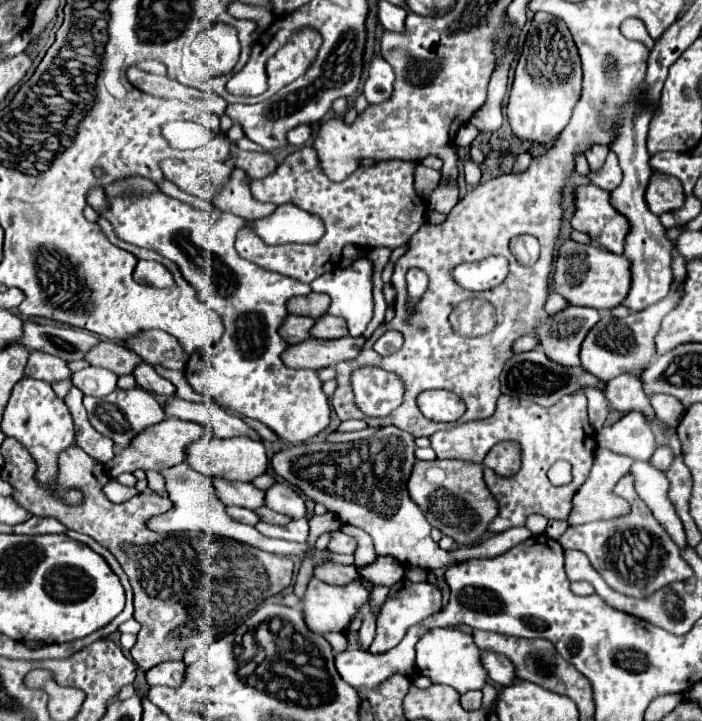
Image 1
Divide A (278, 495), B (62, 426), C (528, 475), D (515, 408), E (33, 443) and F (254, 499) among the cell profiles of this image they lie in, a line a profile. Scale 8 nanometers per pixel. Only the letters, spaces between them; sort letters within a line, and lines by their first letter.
A
B E
C D
F

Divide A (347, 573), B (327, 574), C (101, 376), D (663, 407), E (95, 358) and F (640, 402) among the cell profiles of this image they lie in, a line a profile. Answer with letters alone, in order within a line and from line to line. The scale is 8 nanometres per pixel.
A B
C
D
E
F

